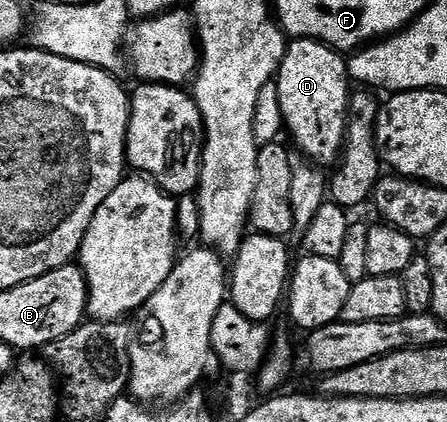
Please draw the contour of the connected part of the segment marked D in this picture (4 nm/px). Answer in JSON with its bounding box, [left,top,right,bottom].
[277,39,347,164]

